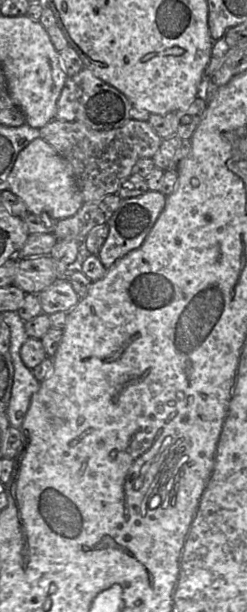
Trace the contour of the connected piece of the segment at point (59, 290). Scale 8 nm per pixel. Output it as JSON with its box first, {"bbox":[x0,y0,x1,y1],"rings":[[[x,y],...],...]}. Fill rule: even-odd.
{"bbox":[37,277,80,315],"rings":[[[66,277],[58,279],[54,284],[37,295],[40,299],[42,312],[47,315],[60,311],[69,312],[80,300]]]}

